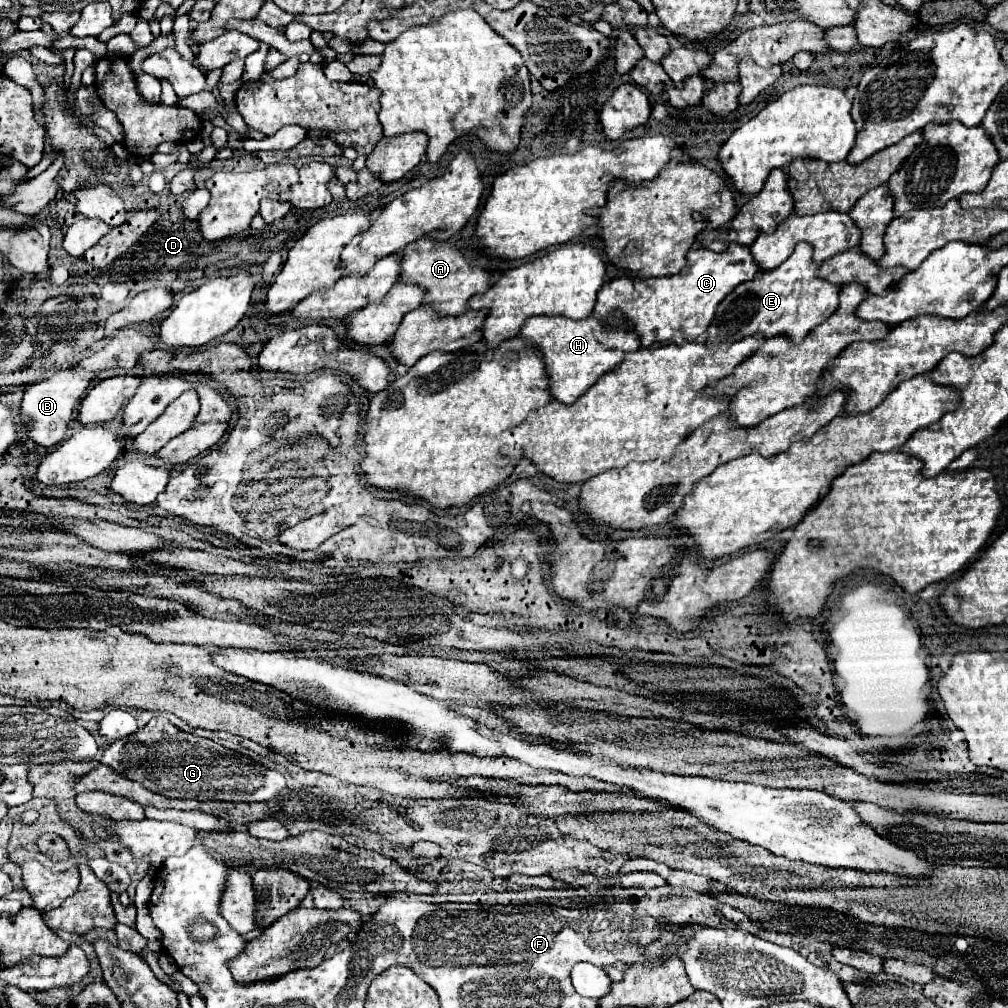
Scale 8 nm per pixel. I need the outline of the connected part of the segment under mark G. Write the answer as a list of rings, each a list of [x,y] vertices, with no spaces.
[[[113,708],[101,720],[99,734],[113,742],[103,752],[101,764],[167,798],[191,798],[199,802],[265,802],[275,798],[285,788],[285,776],[281,772],[269,770],[213,740],[181,732],[161,716],[137,730],[137,722],[127,710]]]

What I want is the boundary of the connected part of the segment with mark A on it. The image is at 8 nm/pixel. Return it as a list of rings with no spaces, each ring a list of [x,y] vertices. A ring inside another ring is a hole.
[[[429,238],[415,240],[401,252],[399,282],[419,286],[425,296],[423,304],[433,306],[439,316],[459,316],[467,310],[467,300],[473,294],[481,294],[491,286],[491,274],[477,266],[471,266],[459,248],[443,246],[441,242],[431,242]]]

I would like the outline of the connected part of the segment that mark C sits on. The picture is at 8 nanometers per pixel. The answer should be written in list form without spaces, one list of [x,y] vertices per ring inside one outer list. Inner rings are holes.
[[[731,244],[721,254],[715,254],[701,246],[691,248],[687,252],[687,266],[675,276],[645,278],[645,280],[637,276],[623,276],[603,284],[597,294],[597,304],[593,314],[597,318],[603,318],[603,326],[607,326],[619,308],[625,322],[635,332],[639,332],[641,348],[647,348],[655,342],[667,342],[677,332],[681,332],[687,340],[697,340],[701,334],[705,334],[719,302],[731,290],[735,290],[735,286],[751,280],[757,272],[759,266],[753,260],[749,248],[743,248],[739,244],[735,246]]]

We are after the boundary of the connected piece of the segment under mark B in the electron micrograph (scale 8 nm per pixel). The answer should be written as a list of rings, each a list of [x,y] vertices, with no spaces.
[[[67,368],[67,370],[59,370],[55,372],[51,378],[39,382],[39,384],[31,384],[25,390],[25,396],[21,400],[21,422],[25,426],[25,430],[29,432],[29,438],[39,444],[39,446],[55,446],[63,440],[65,430],[69,426],[69,422],[73,420],[79,402],[85,398],[89,386],[93,384],[93,374],[81,370],[81,368]]]

